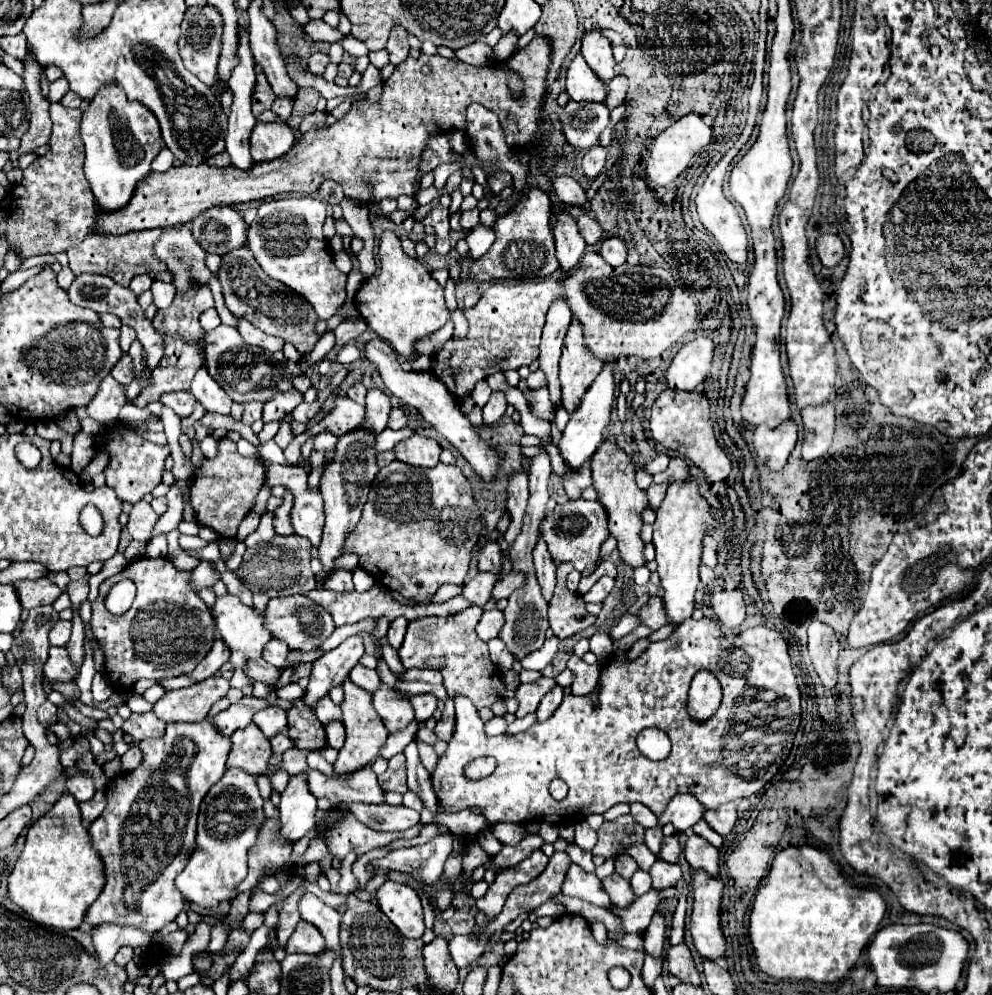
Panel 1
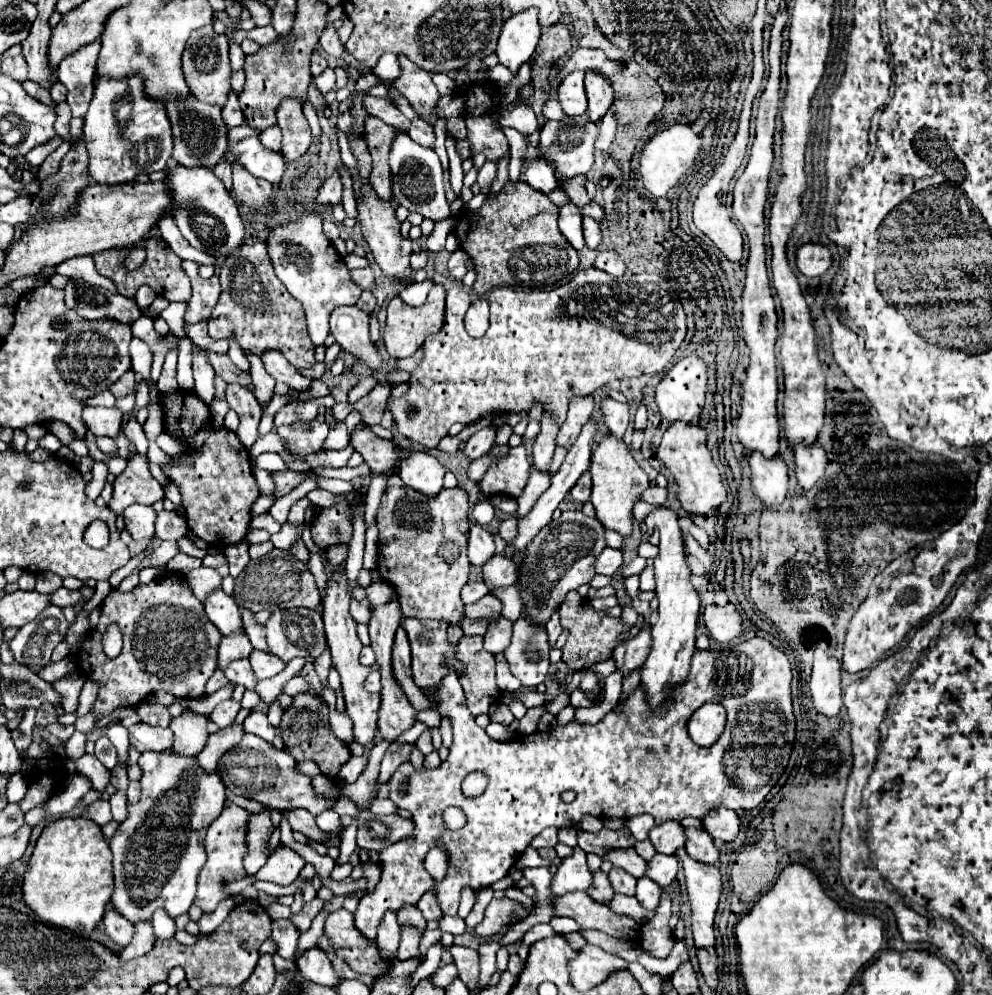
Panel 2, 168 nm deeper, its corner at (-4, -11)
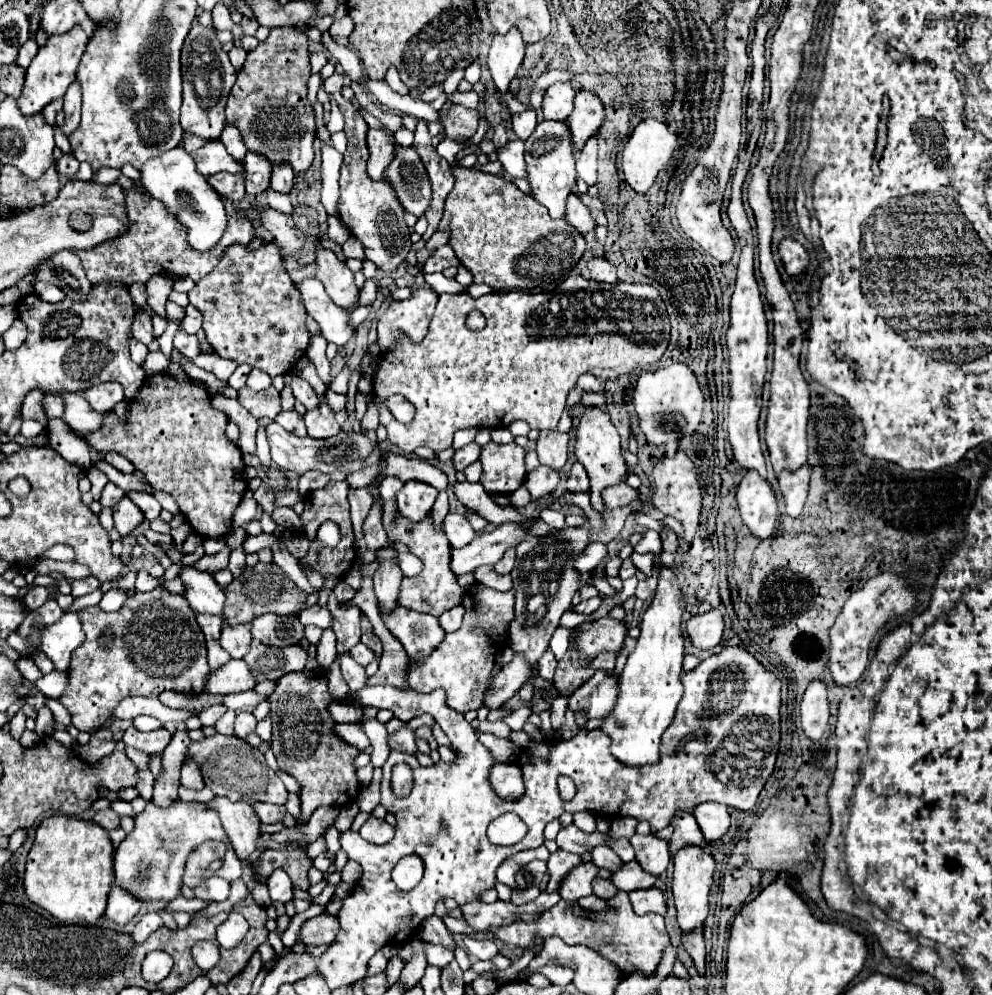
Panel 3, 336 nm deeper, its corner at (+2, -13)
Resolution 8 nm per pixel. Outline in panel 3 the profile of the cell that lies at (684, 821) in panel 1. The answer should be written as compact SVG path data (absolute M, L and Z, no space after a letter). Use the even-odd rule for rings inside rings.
M634 834L630 838L630 844L636 850L636 860L646 872L660 876L668 868L670 862L668 840L656 838L654 834L646 834L646 836Z

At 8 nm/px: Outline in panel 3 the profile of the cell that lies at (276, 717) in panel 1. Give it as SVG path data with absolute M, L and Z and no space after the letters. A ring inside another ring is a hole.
M238 712L236 722L234 722L234 734L238 734L240 738L246 738L248 734L256 732L256 724L258 720L254 718L252 712Z

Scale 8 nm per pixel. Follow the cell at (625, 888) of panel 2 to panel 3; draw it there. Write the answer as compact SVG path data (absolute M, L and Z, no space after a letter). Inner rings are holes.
M594 878L592 882L592 888L594 888L594 894L602 900L610 900L614 898L614 894L618 892L616 886L610 882L610 878Z

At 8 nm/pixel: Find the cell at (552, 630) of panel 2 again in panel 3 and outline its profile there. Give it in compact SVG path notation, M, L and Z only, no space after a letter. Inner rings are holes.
M548 648L546 654L538 660L538 674L540 674L544 680L552 682L552 678L554 678L554 670L556 670L556 658L554 658L552 648Z

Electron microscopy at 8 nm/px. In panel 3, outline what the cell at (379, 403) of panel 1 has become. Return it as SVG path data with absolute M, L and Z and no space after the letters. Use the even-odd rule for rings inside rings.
M370 394L370 402L368 402L368 410L366 410L366 414L364 414L364 418L360 420L360 426L364 428L364 430L376 430L376 426L378 426L378 400L374 398L374 394Z

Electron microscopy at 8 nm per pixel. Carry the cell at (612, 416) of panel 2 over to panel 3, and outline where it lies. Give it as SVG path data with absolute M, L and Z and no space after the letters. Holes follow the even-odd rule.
M588 392L582 396L582 404L586 408L600 408L600 410L608 410L608 402L602 394L594 394L594 392Z

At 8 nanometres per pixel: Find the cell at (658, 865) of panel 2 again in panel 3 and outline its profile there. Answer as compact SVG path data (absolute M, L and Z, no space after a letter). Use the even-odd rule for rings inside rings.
M636 860L624 864L612 876L614 886L618 886L618 890L626 890L626 892L632 892L632 890L638 890L638 888L652 888L656 880L658 880L658 876L646 874L646 870L642 870Z

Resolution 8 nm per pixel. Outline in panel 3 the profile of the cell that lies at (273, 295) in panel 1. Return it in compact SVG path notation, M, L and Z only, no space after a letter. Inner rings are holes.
M272 240L256 250L228 246L216 268L188 292L188 298L202 312L208 344L220 358L246 362L274 378L290 372L308 348L308 314Z

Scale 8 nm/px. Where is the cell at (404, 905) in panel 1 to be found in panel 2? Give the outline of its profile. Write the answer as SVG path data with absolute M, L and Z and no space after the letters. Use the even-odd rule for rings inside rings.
M402 926L402 940L400 940L400 948L396 958L398 960L410 960L418 954L418 944L420 944L422 932L412 928L412 926Z

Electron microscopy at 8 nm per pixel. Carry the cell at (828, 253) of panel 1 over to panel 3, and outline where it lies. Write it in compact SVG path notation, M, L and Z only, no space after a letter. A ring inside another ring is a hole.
M786 238L786 240L780 242L778 254L780 254L780 258L782 258L782 262L784 262L784 268L786 268L786 272L788 272L790 276L802 274L804 268L808 266L808 262L810 262L808 250L806 250L800 242L796 242L796 240L792 240L792 238Z

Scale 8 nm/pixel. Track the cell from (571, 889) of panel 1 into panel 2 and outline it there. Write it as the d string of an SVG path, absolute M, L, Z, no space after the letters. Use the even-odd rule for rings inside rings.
M574 846L572 856L562 858L562 862L558 864L558 870L556 870L556 876L552 876L550 888L556 896L560 896L564 892L588 890L590 884L592 884L592 872L586 866L586 852Z

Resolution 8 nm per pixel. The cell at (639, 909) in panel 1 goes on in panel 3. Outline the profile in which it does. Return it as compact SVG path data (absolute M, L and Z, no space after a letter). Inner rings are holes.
M542 892L536 900L522 906L514 906L512 902L502 902L502 900L496 900L492 904L470 902L462 908L462 912L464 912L464 920L470 924L470 928L476 934L486 934L492 928L502 928L518 920L534 922L534 918L540 918L542 912L550 910L560 900L562 898L558 892L554 894Z

